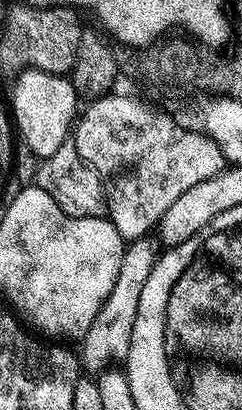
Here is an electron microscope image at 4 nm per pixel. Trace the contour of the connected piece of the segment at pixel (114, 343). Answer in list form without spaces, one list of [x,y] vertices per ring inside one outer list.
[[[148,238],[134,240],[125,247],[122,266],[118,266],[118,278],[114,278],[114,290],[110,290],[106,302],[102,302],[94,322],[90,322],[90,330],[78,348],[78,359],[85,373],[100,374],[109,366],[115,365],[112,364],[115,360],[127,361],[134,318],[138,318],[142,286],[146,286],[146,278],[150,278],[150,270],[158,259],[158,252],[152,249],[150,241]]]

